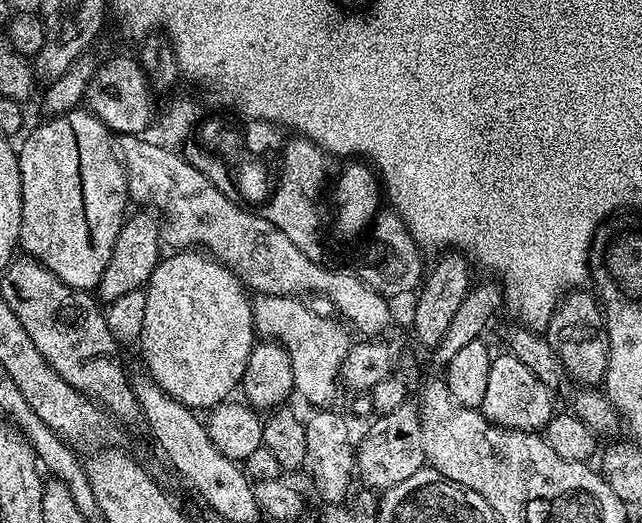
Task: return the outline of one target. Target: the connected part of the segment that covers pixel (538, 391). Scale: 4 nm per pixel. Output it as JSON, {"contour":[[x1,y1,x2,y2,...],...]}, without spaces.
{"contour":[[511,354,497,355,490,366,490,378,486,381,486,398,480,408,485,419,499,428,518,432,536,432,543,429,554,415,553,393,519,358]]}

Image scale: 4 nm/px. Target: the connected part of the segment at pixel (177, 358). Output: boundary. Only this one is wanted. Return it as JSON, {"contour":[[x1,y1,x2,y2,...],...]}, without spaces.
{"contour":[[176,250,168,255,152,271,146,288,146,319,142,321,138,349,148,375,170,398,193,410,211,410,225,403,244,377,254,343,250,296,231,269,203,251]]}

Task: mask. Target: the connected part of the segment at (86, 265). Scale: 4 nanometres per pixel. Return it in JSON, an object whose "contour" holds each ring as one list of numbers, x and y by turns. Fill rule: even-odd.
{"contour":[[75,110,44,121,18,148,22,186,19,247,69,288,92,290,110,262,124,207,130,204,127,178,97,116]]}

